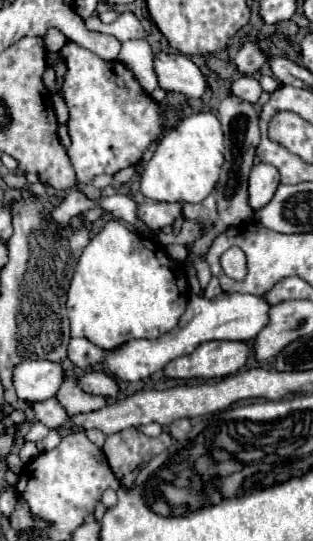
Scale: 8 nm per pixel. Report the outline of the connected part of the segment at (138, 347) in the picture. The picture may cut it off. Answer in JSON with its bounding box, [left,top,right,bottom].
[68,294,272,382]

